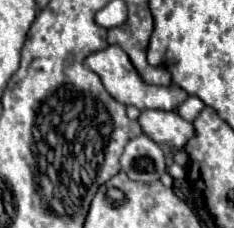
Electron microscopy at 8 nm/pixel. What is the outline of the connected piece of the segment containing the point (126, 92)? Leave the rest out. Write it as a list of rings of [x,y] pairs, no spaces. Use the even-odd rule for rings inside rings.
[[[107,46],[107,48],[103,48],[103,50],[97,50],[97,52],[89,54],[89,56],[85,58],[85,66],[87,66],[89,70],[93,70],[93,72],[101,78],[105,90],[107,90],[117,102],[121,102],[121,104],[125,104],[125,106],[131,104],[131,106],[135,106],[135,108],[139,108],[139,110],[145,110],[145,108],[153,108],[153,110],[175,110],[175,108],[187,98],[187,92],[181,90],[181,88],[175,86],[175,84],[171,84],[171,86],[151,86],[151,84],[145,84],[145,82],[139,78],[139,74],[135,72],[133,64],[129,62],[129,56],[121,50],[121,46]]]

